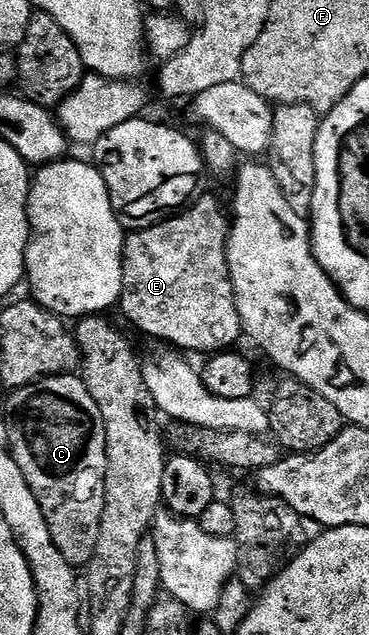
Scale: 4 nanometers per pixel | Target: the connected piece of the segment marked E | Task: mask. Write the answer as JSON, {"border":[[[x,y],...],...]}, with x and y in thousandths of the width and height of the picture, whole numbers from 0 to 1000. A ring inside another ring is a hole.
{"border":[[[542,313],[537,320],[526,323],[526,326],[520,326],[515,331],[499,332],[493,337],[477,337],[450,346],[439,346],[439,350],[434,350],[431,353],[415,354],[412,359],[358,364],[352,370],[341,373],[339,383],[333,386],[333,471],[328,474],[328,487],[333,485],[336,494],[344,496],[347,507],[355,510],[369,510],[369,513],[377,515],[379,520],[388,521],[390,526],[398,529],[423,529],[423,532],[431,535],[455,535],[458,540],[477,542],[480,546],[499,548],[499,551],[507,554],[561,554],[558,557],[591,557],[607,551],[626,551],[640,546],[637,540],[645,539],[648,529],[653,535],[659,509],[650,507],[648,496],[642,494],[642,482],[637,480],[637,458],[631,457],[631,450],[626,449],[626,433],[621,431],[621,419],[615,417],[615,375],[621,370],[621,346],[618,342],[610,339],[610,334],[610,342],[604,342],[604,334],[599,329],[593,329],[593,321],[588,317],[547,315],[550,313]]]}

